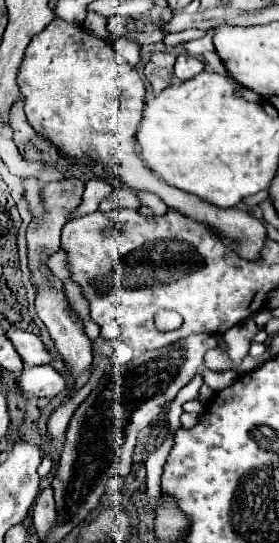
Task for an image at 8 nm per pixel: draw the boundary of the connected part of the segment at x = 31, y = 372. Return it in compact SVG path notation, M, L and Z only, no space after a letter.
M50 365L24 367L18 377L18 391L30 397L54 397L64 389L64 379Z

